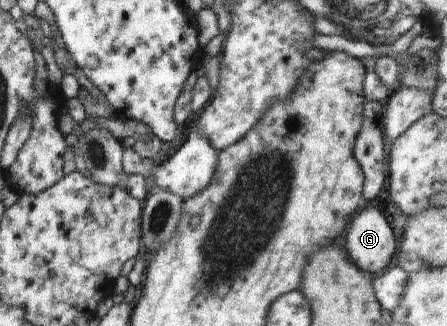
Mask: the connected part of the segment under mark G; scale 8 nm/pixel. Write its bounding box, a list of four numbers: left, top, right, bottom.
[345,208,396,277]

